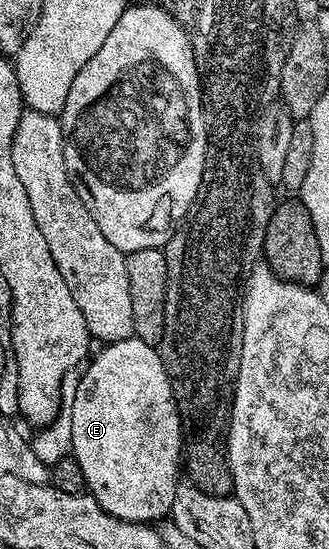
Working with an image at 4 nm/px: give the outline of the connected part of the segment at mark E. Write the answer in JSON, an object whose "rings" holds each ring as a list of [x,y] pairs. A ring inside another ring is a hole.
{"rings":[[[133,336],[107,343],[95,354],[83,367],[78,392],[74,392],[71,457],[76,458],[76,466],[88,485],[87,493],[110,516],[141,524],[155,523],[155,518],[167,519],[176,488],[182,482],[182,419],[159,349]]]}

